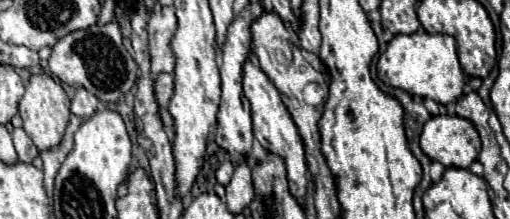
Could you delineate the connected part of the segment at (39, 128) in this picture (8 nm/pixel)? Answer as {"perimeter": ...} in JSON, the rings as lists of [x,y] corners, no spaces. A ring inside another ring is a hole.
{"perimeter":[[[32,75],[18,109],[20,109],[20,117],[24,121],[24,131],[34,141],[38,151],[56,149],[62,143],[66,125],[70,121],[70,99],[64,93],[64,89],[60,87],[60,83],[56,83],[48,75]]]}

